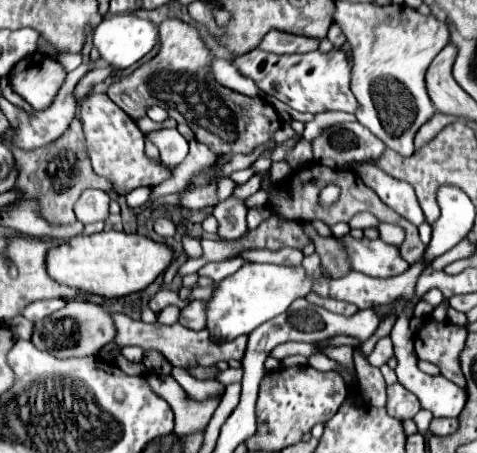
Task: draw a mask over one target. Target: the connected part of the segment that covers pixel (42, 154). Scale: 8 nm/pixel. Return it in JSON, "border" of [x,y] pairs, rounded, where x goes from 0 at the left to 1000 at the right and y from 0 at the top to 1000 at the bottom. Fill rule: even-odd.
{"border":[[[151,267],[143,289],[126,307],[117,307],[109,320],[38,338],[34,355],[42,355],[42,400],[34,400],[34,413],[50,422],[38,444],[80,439],[80,448],[88,457],[88,475],[105,492],[117,492],[117,497],[159,488],[155,483],[155,448],[164,444],[164,435],[176,417],[197,413],[197,417],[214,417],[222,426],[239,422],[235,404],[222,391],[205,391],[184,355],[168,267]]]}

